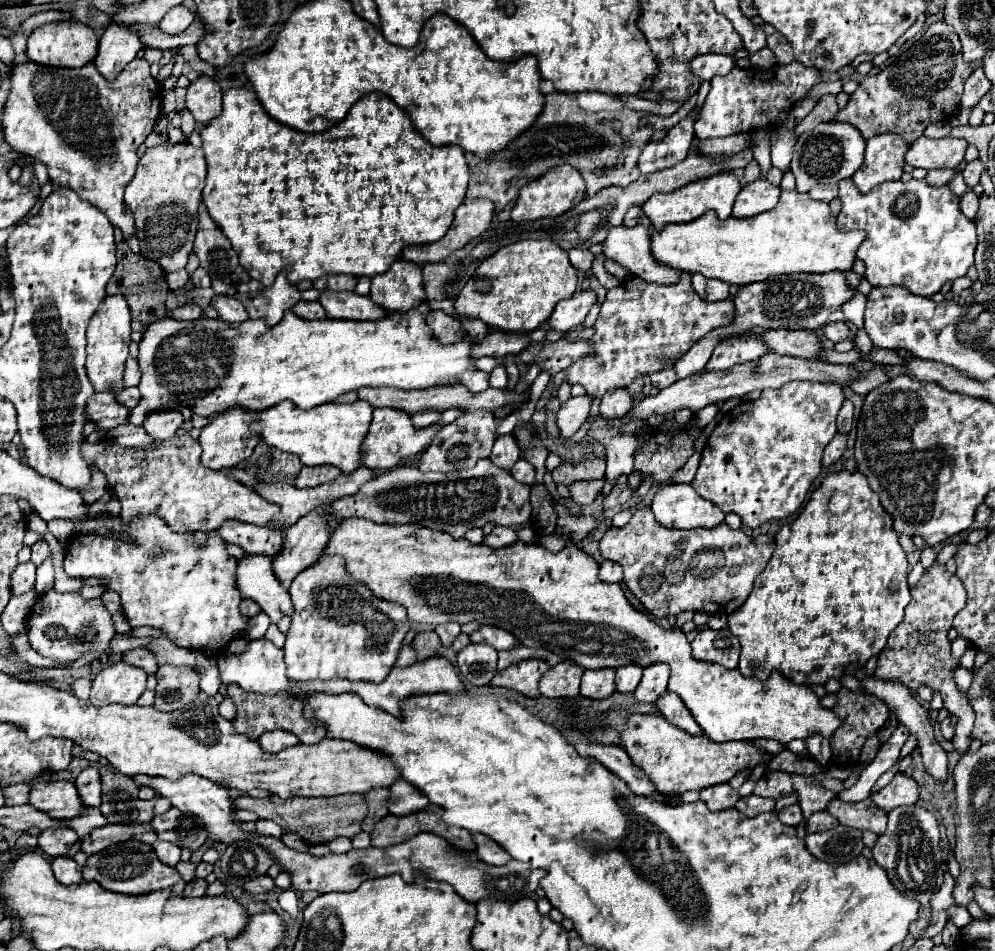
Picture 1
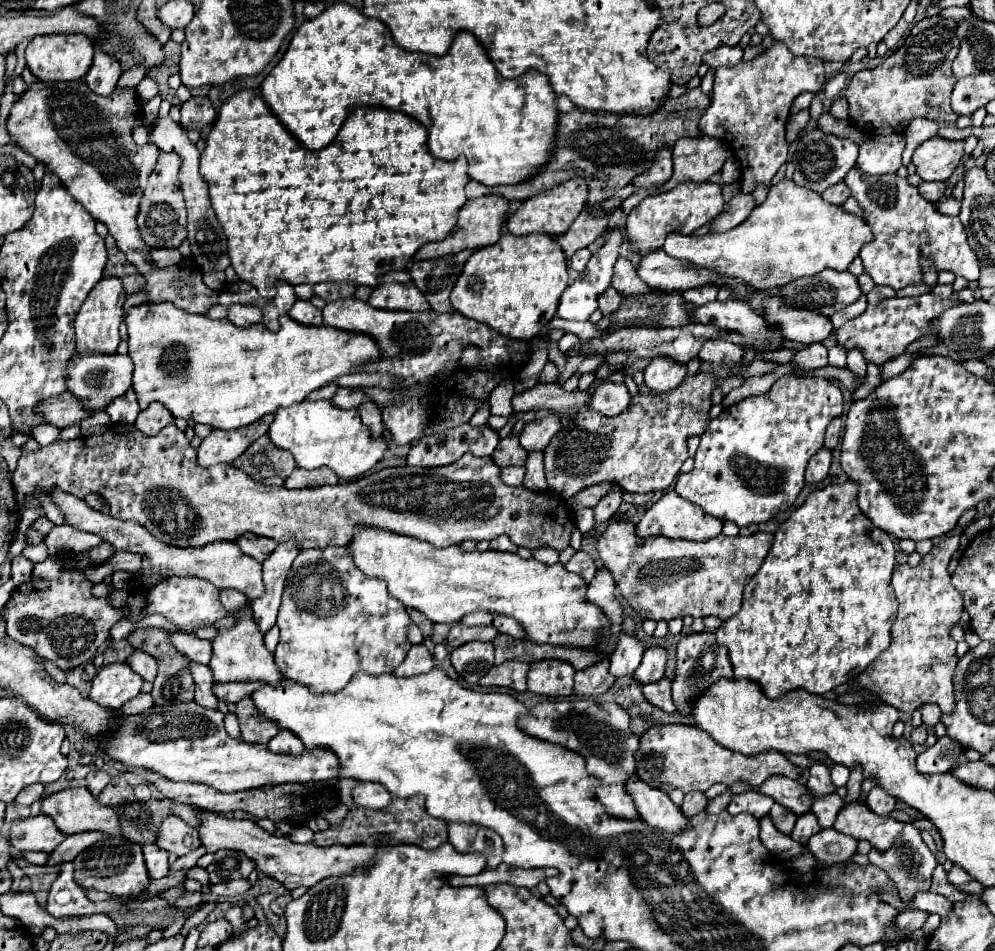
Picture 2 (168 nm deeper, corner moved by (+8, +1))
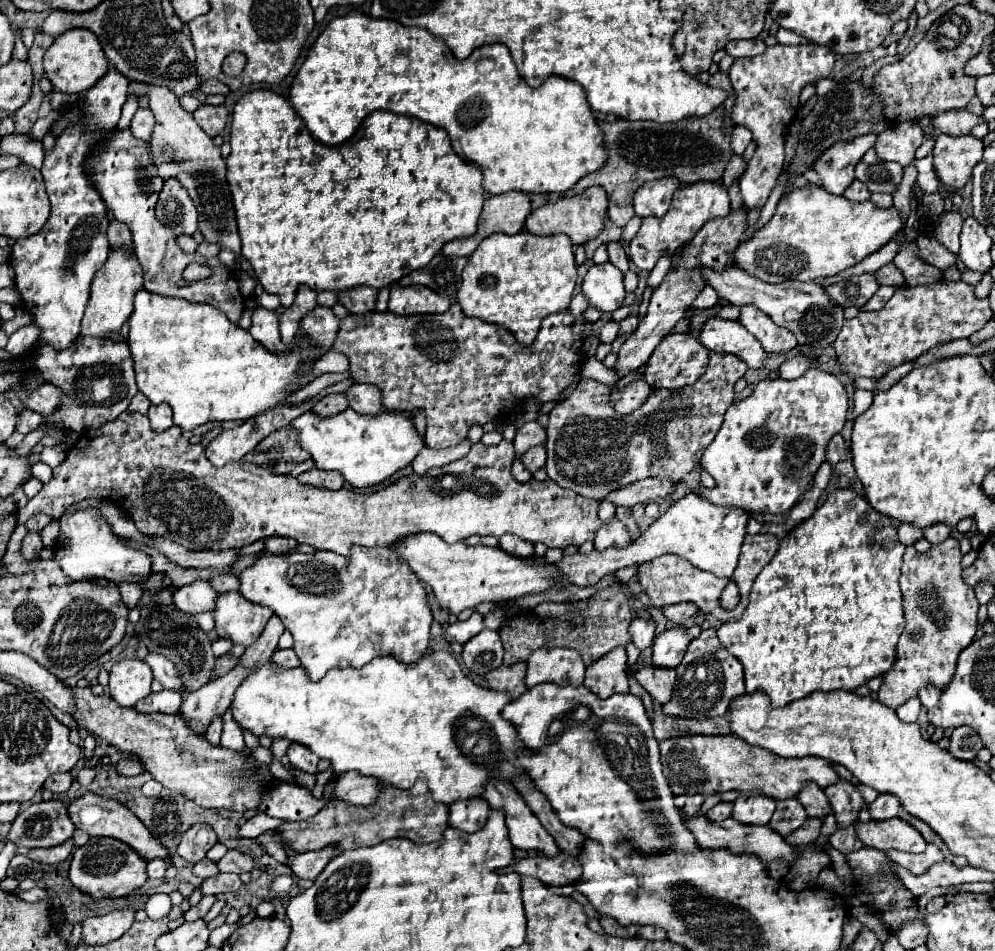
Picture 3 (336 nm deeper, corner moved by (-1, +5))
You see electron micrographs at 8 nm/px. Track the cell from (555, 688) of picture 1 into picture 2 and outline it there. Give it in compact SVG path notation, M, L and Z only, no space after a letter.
M540 660L530 666L528 690L542 696L566 698L572 694L576 670L562 660Z

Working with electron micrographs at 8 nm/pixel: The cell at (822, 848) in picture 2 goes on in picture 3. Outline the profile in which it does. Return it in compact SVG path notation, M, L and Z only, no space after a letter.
M851 826L851 828L839 828L839 830L831 836L829 844L831 844L835 850L839 850L841 854L847 854L847 852L859 850L859 848L863 846L863 844L861 844L861 840L857 838L857 834L855 834L855 828L853 828L853 826Z

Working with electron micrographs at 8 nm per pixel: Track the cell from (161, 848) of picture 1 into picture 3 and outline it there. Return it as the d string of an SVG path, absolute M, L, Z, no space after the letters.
M157 858L157 860L151 860L147 864L147 876L149 878L163 878L165 876L165 870L167 870L167 862Z

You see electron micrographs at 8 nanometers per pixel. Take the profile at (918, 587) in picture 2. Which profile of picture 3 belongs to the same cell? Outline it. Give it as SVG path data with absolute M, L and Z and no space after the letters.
M951 536L923 554L919 554L915 546L907 546L903 554L899 582L907 622L897 644L893 668L883 674L883 684L879 688L879 702L889 708L899 708L909 698L917 696L917 690L927 684L943 690L955 674L957 656L975 638L979 602L973 588L969 588L961 576L961 558L959 540Z

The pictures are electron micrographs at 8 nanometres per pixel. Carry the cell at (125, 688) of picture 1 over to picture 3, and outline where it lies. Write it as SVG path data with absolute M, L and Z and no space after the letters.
M121 660L121 662L113 664L113 668L109 672L111 698L121 706L135 706L137 700L147 698L151 694L151 682L153 682L151 668L143 660Z

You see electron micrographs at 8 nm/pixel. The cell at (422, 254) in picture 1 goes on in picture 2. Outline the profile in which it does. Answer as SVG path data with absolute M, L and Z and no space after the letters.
M482 196L482 198L476 198L476 200L468 200L464 204L464 208L460 208L460 216L458 216L458 222L456 222L456 228L440 242L430 242L430 244L424 244L414 260L428 260L428 258L440 258L444 254L456 254L460 252L462 248L484 248L488 244L494 244L498 242L500 238L500 226L504 222L504 214L508 212L508 200L504 200L502 196Z

